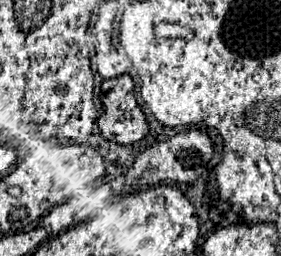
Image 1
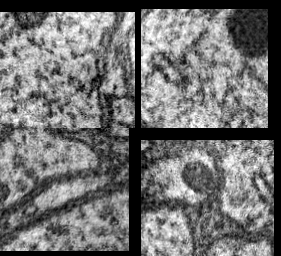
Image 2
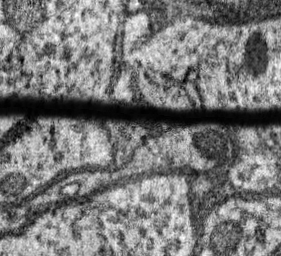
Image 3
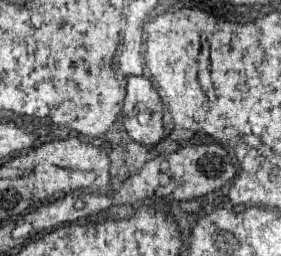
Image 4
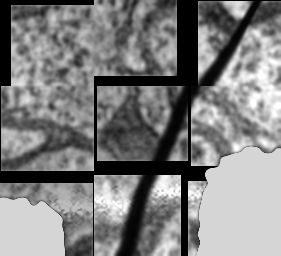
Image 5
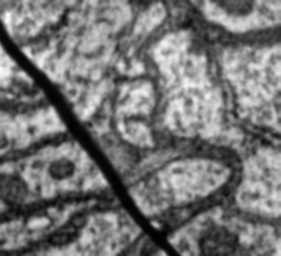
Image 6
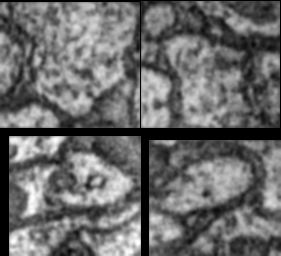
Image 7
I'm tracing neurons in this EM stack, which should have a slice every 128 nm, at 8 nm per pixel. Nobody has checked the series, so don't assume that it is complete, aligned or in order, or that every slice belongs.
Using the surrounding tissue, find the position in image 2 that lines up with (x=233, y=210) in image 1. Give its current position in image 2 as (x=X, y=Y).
(x=229, y=231)

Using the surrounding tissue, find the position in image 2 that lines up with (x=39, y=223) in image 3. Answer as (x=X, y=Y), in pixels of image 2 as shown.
(x=15, y=241)

